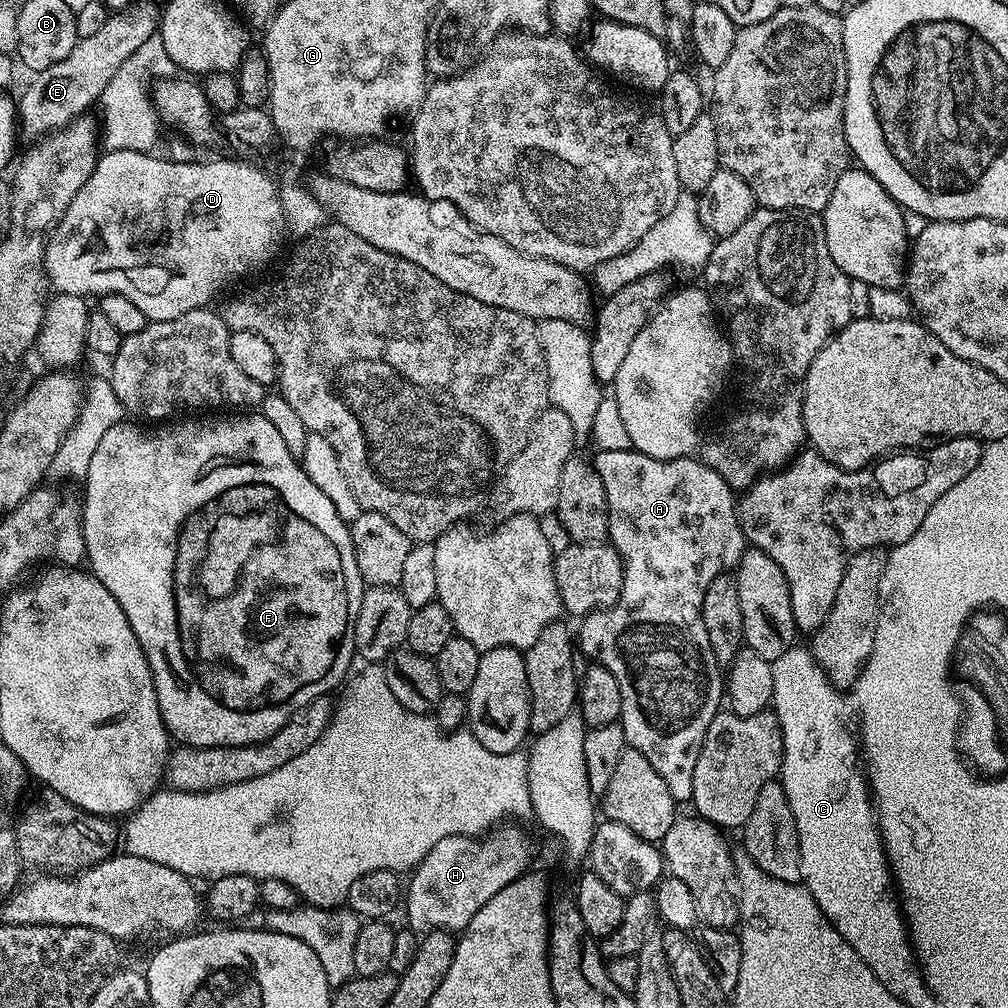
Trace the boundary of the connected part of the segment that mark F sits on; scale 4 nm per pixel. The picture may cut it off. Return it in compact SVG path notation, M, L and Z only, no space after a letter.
M212 414L209 416L212 416L209 420L177 419L175 422L160 422L155 426L145 426L140 422L132 422L136 424L121 422L110 426L110 430L106 430L106 434L102 434L102 442L98 442L98 450L94 450L94 458L90 458L88 478L82 484L82 488L84 488L84 496L82 495L84 554L87 567L92 575L102 581L106 590L110 590L110 594L114 594L118 606L122 606L122 614L126 614L126 618L146 654L154 678L154 690L158 694L158 706L164 724L168 727L169 737L173 741L180 740L176 742L190 748L237 748L247 744L261 744L263 740L269 740L271 736L278 734L278 730L282 730L282 726L286 726L286 722L291 720L298 710L302 710L302 706L314 702L314 698L329 695L333 691L331 688L338 687L337 689L339 689L341 687L342 681L349 675L348 667L351 666L352 660L354 661L356 656L354 622L358 618L358 606L362 606L362 594L366 585L360 576L358 562L354 558L351 527L340 517L338 510L334 510L334 502L330 502L330 498L326 498L326 494L322 494L322 490L318 490L318 486L314 486L314 482L310 482L310 478L304 473L303 463L297 457L292 456L290 450L286 450L286 445L282 443L282 437L278 434L278 430L274 430L274 426L270 426L270 422L266 422L266 418L259 414Z

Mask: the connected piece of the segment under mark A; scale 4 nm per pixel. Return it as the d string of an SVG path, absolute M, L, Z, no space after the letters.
M631 447L622 450L597 451L594 463L598 478L602 478L602 486L606 486L606 502L608 503L608 540L613 548L620 553L620 559L624 562L624 585L620 596L611 608L598 612L590 612L579 621L580 636L578 632L578 648L586 655L592 656L595 663L604 665L614 679L618 681L618 690L622 690L622 710L620 711L619 724L624 728L624 743L629 748L638 750L658 775L670 794L677 802L691 801L694 790L694 762L698 762L698 750L702 746L702 738L710 726L710 722L716 717L722 708L722 670L714 662L714 654L710 650L710 638L706 638L706 626L702 626L702 598L706 594L706 586L714 582L714 578L725 571L724 568L735 566L740 562L740 555L746 551L744 532L740 529L738 515L738 500L734 495L734 489L710 466L704 464L700 458L685 458L683 460L659 460L650 458L646 454L633 450Z

